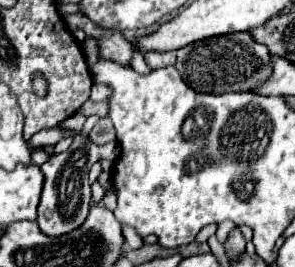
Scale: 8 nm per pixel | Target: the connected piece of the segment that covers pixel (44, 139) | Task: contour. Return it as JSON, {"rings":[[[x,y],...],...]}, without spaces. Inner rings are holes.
{"rings":[[[55,127],[55,129],[45,129],[45,131],[39,131],[35,133],[29,143],[33,147],[47,147],[47,145],[55,145],[63,135],[73,135],[73,131],[67,131],[63,127]]]}

